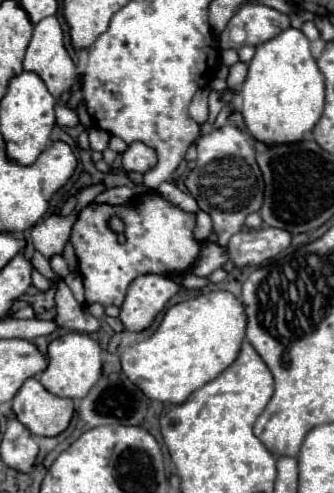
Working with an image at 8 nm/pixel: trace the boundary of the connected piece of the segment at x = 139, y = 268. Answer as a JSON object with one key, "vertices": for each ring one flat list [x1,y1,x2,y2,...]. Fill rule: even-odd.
{"vertices":[[150,191,150,193,144,193,140,197,134,197,134,201,128,201,124,205,110,205,110,203,86,205,78,213,78,219,72,227,72,239,70,239,74,245,76,259,78,259,78,271,80,271,84,289,86,289,86,305,100,303,104,307,108,307,108,305,120,307,124,303,128,285,136,277,146,275,146,273,162,275,162,277,178,277,178,275,184,275,186,271,190,271,194,267,194,263,198,261,200,251,202,251,202,243,194,237,194,227,196,227,196,215,166,201,158,191],[114,215,124,221,124,227,126,227,124,229,124,235,126,235,124,243,120,243,116,239,116,235,108,229,108,219]]}

